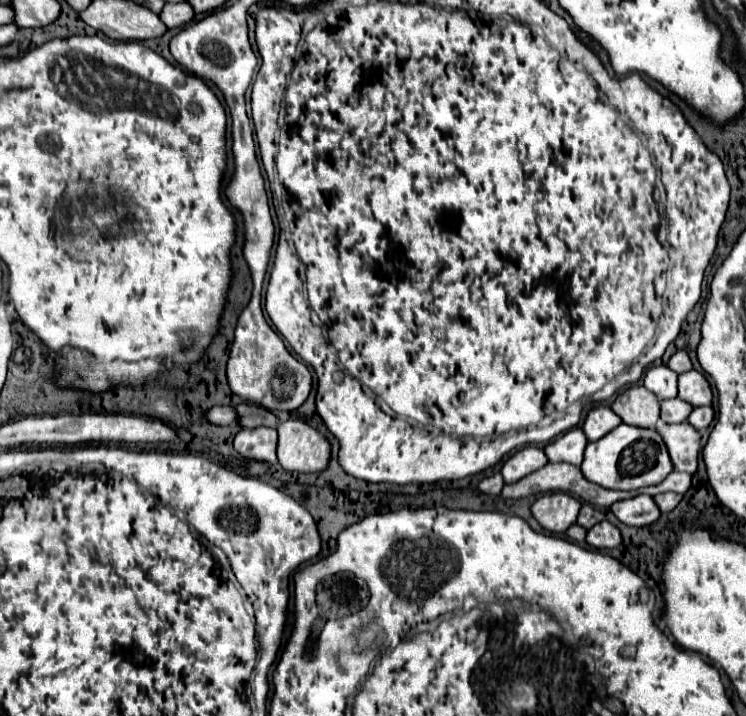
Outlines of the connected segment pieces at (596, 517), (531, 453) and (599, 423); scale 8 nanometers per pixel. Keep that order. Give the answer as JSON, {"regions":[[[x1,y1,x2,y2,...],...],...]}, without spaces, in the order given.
{"regions":[[[583,504,583,508,581,508,581,512,579,512,579,518,577,518,577,522,583,526,583,528,593,528,595,524,599,524,599,522,603,522,605,520,605,514,601,512,601,510,597,510,597,508,593,508,591,504]],[[527,446,523,450,519,450,517,454,513,454,505,464,503,464,503,478,507,484,511,482,519,482,521,478,533,474,535,470,543,468,547,464,547,456,543,452,543,448,539,446]],[[595,406,593,410,589,410,589,414,585,418,583,432,593,442,593,440,599,440,603,434,609,434,621,422,623,420,609,406]]]}

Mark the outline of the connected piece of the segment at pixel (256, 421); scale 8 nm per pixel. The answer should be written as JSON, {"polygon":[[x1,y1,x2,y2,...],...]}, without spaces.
{"polygon":[[241,402,237,406,239,418,241,418,241,426,243,428,259,428,259,426,267,426,267,428,277,428,279,426,279,418,269,412,267,408,261,408,257,404,251,402]]}

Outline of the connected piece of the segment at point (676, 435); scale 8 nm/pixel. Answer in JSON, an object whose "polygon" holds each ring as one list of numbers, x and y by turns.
{"polygon":[[659,422,657,428,659,432,663,432,663,440,667,444,675,470,695,474,699,466,699,454,701,454,699,432,689,422,681,422,681,424]]}

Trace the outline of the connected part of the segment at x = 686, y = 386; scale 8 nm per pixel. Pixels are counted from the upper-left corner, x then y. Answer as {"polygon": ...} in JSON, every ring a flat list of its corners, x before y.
{"polygon":[[689,370,679,374,679,398,687,400,693,406,709,406,713,400,713,392,701,372]]}

